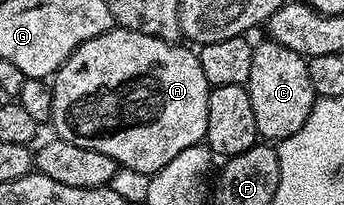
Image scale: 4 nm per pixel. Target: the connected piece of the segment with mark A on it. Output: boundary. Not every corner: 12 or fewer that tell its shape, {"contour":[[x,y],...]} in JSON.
{"contour":[[117,26],[52,77],[53,135],[149,177],[203,143],[197,51]]}

